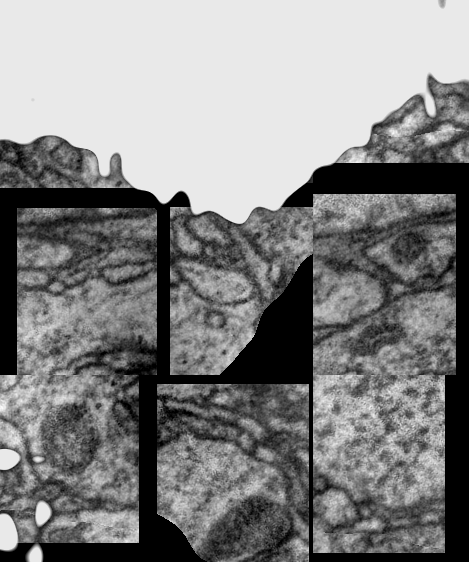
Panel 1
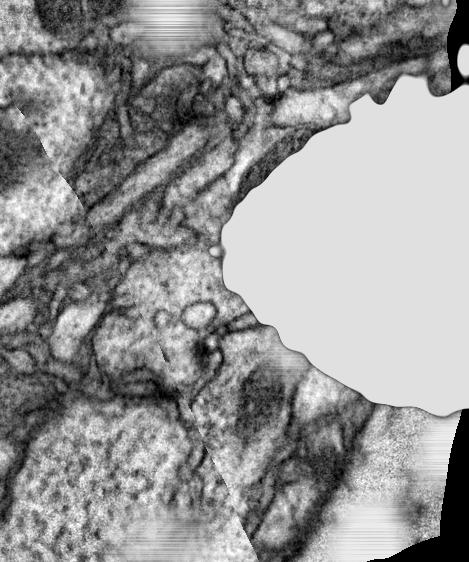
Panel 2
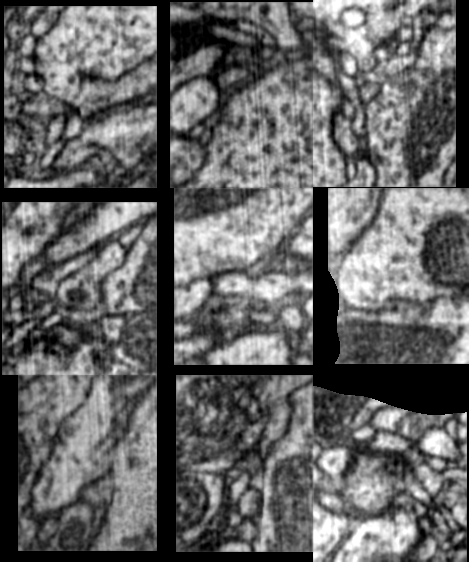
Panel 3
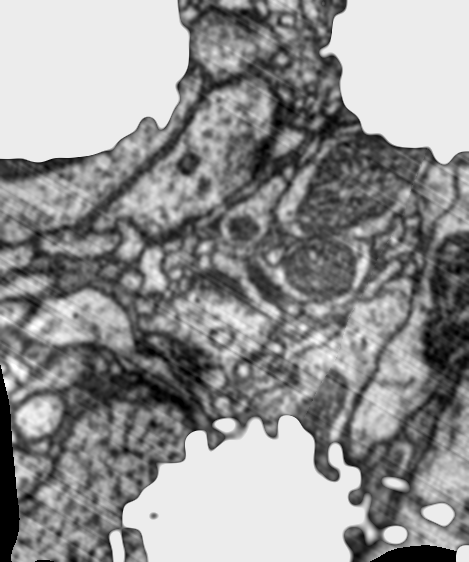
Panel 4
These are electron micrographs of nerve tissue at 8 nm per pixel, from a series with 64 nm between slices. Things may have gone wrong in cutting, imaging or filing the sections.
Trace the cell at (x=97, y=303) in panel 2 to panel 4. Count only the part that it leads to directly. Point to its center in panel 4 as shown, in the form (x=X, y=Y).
(x=70, y=320)

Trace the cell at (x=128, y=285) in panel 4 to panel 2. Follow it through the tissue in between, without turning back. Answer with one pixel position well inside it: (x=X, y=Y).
(x=77, y=290)

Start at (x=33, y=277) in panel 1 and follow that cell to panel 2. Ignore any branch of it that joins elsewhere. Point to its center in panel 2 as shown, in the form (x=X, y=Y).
(x=289, y=471)

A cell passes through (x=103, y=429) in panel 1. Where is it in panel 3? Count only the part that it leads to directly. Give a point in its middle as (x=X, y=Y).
(x=45, y=369)

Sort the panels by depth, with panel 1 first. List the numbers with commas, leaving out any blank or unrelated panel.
1, 2, 3, 4

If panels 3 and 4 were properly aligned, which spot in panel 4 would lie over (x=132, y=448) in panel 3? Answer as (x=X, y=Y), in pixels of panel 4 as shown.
(x=454, y=413)

